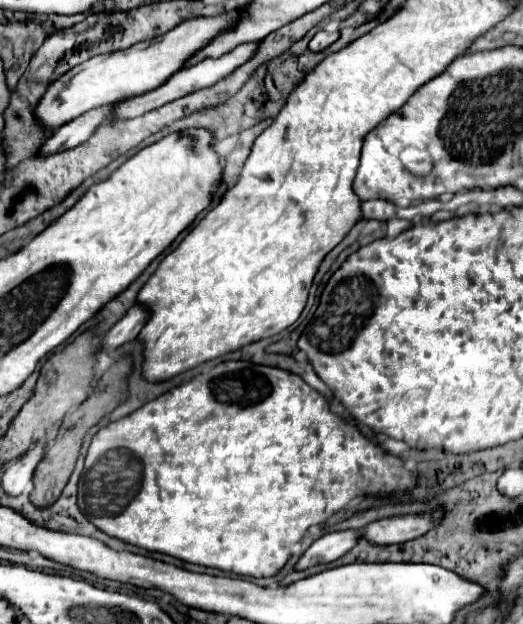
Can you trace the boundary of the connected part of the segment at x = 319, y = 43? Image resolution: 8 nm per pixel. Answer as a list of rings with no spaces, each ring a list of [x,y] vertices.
[[[318,31],[318,33],[314,35],[314,39],[310,41],[310,47],[312,47],[312,51],[322,51],[322,49],[326,49],[328,45],[332,45],[338,37],[340,37],[340,33],[338,33],[338,31],[334,31],[334,33]]]

